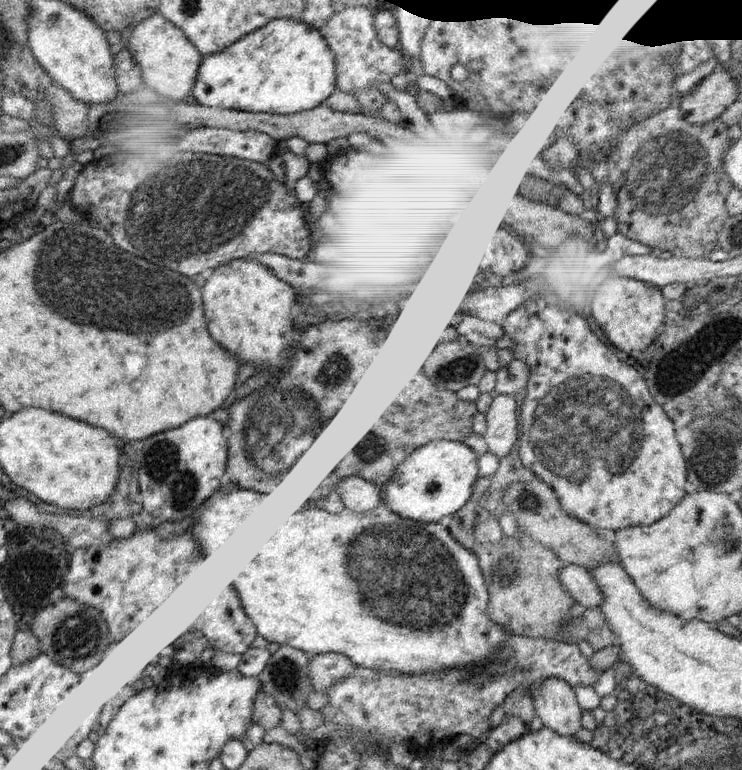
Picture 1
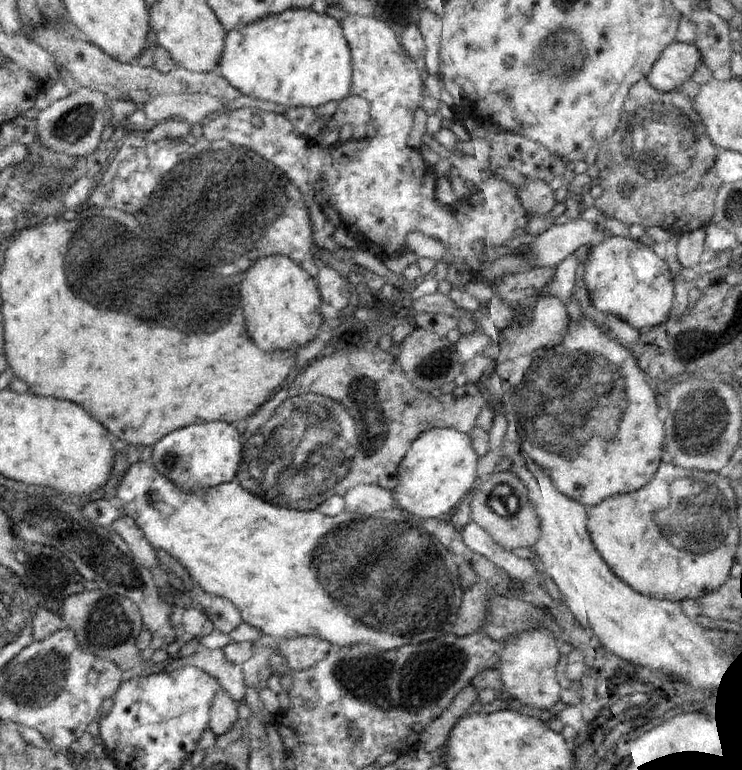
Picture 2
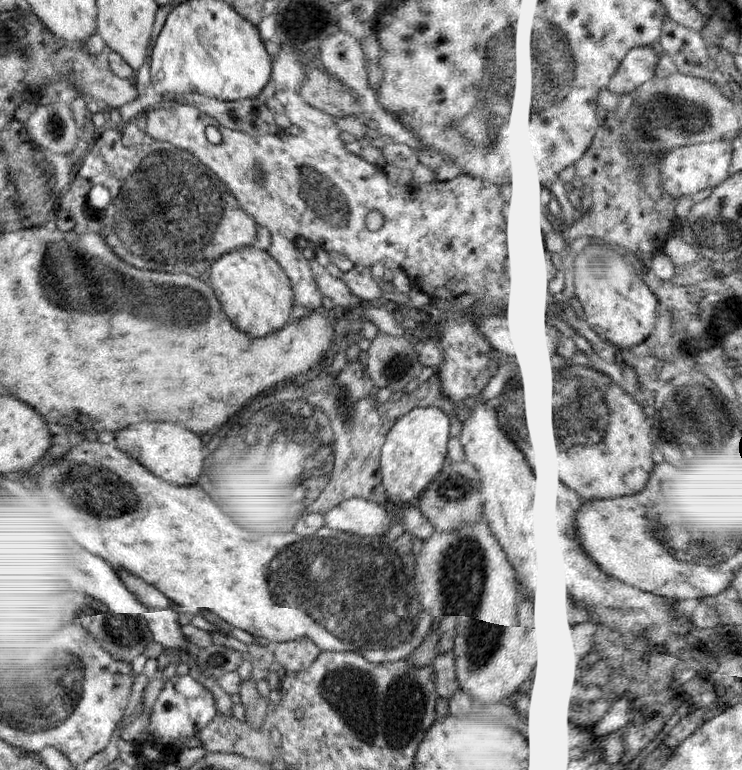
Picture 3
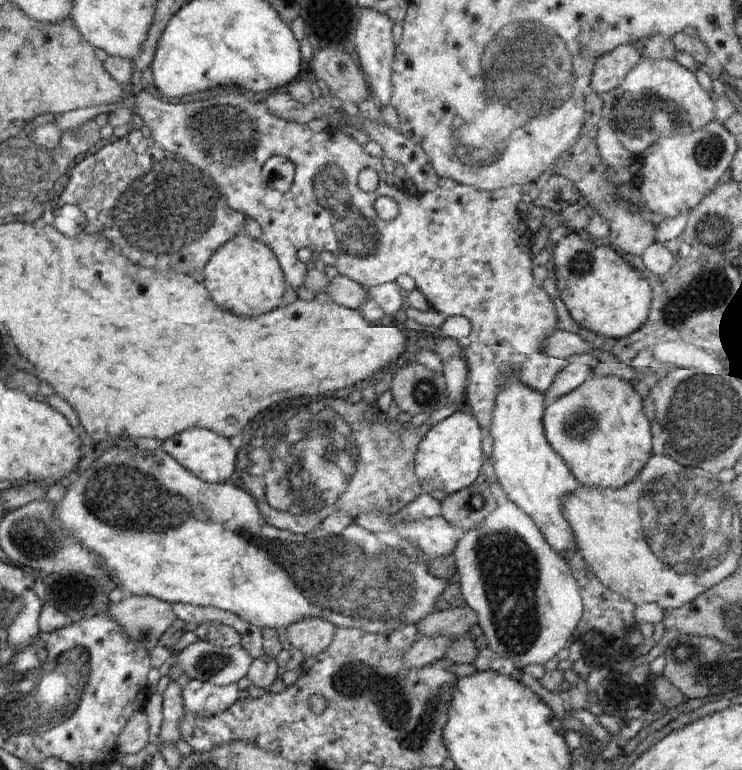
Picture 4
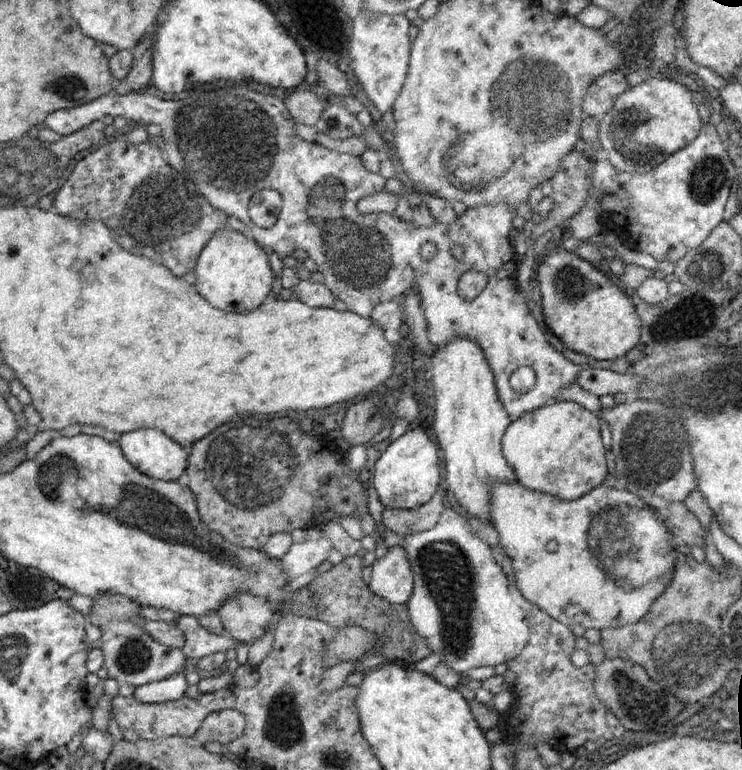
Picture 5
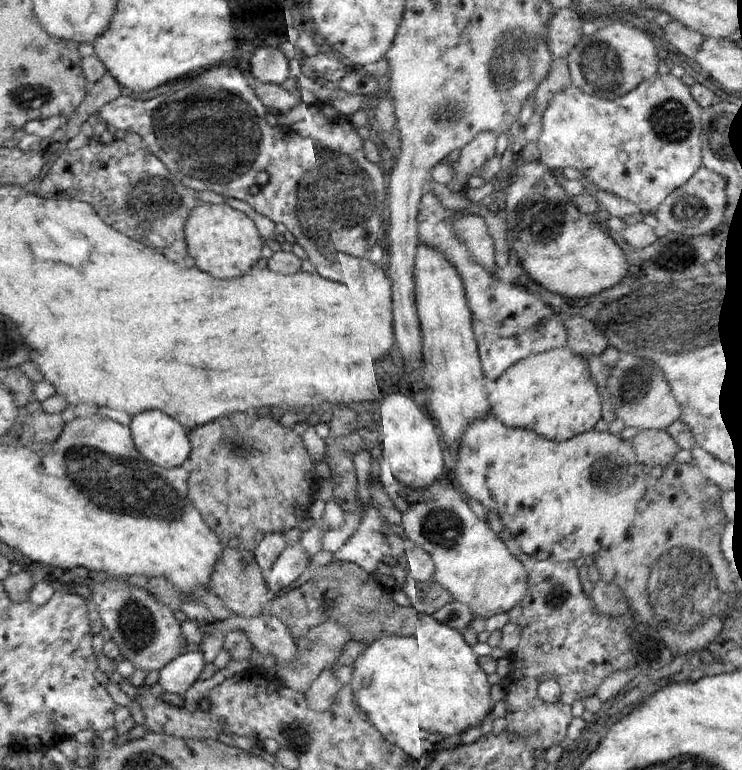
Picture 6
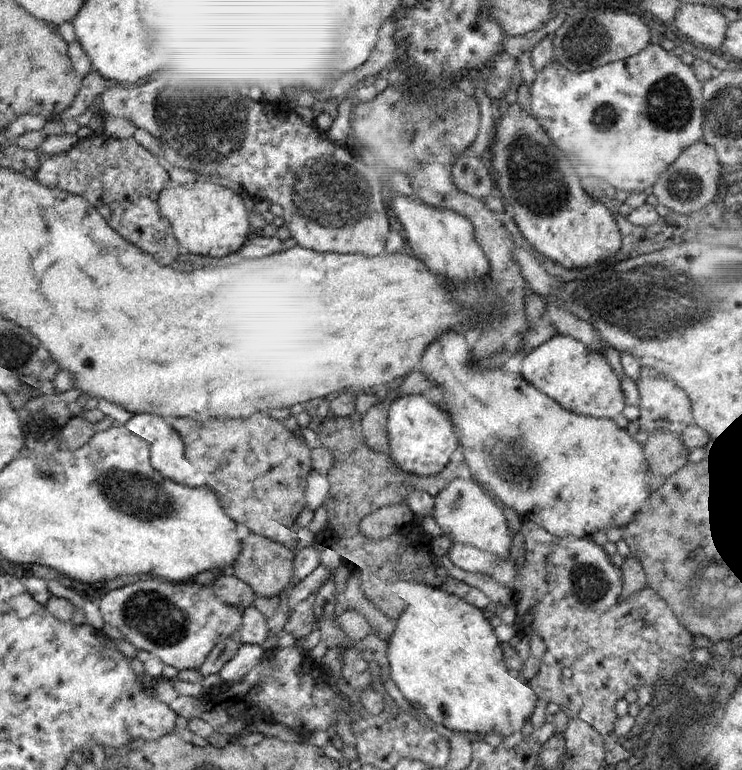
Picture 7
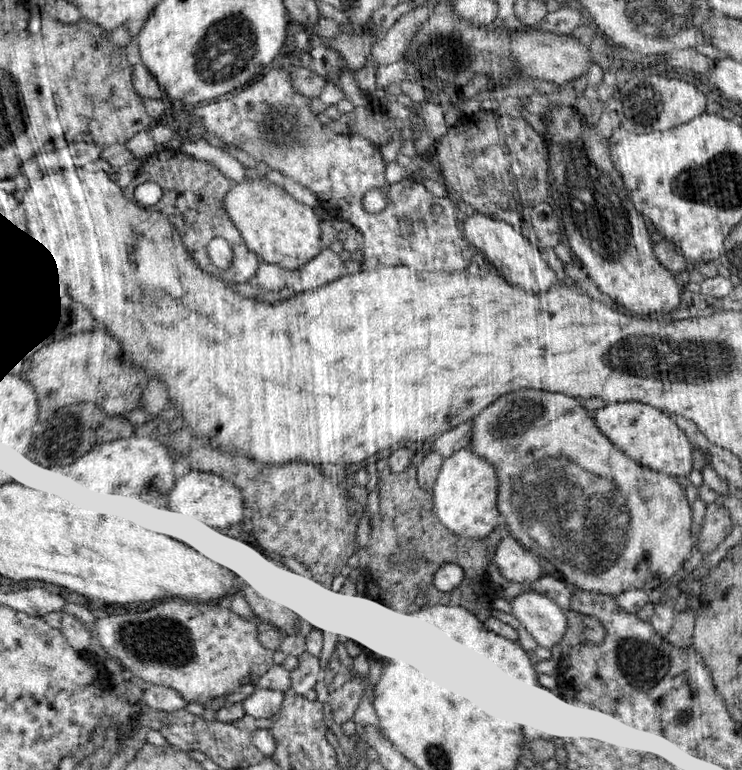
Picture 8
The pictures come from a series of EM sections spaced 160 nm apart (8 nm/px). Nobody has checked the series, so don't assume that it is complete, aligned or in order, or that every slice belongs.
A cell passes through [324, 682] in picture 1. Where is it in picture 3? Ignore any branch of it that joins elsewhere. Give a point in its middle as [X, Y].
[294, 657]

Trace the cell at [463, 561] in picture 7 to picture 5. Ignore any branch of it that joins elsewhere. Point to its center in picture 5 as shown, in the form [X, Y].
[392, 578]

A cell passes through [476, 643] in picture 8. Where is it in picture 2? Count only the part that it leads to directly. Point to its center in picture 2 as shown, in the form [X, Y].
[509, 769]

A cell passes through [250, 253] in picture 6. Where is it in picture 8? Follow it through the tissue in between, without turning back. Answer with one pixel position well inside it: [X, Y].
[278, 228]

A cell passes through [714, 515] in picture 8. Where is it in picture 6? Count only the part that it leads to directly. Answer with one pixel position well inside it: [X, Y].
[655, 448]

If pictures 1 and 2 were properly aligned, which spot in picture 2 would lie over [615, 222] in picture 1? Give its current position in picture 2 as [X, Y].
[615, 188]

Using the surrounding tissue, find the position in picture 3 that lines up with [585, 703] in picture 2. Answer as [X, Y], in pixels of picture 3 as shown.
[638, 689]

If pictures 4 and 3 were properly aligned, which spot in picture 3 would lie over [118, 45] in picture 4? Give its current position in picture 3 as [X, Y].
[116, 37]

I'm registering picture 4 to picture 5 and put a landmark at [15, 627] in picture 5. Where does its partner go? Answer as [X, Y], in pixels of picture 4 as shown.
[70, 633]

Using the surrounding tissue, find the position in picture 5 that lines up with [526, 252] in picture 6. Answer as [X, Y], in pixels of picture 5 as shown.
[549, 303]

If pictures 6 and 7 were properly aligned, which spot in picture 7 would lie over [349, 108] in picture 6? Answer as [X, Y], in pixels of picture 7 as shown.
[342, 111]

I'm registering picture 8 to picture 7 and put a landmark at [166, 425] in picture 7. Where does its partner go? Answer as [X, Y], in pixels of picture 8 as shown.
[234, 479]

